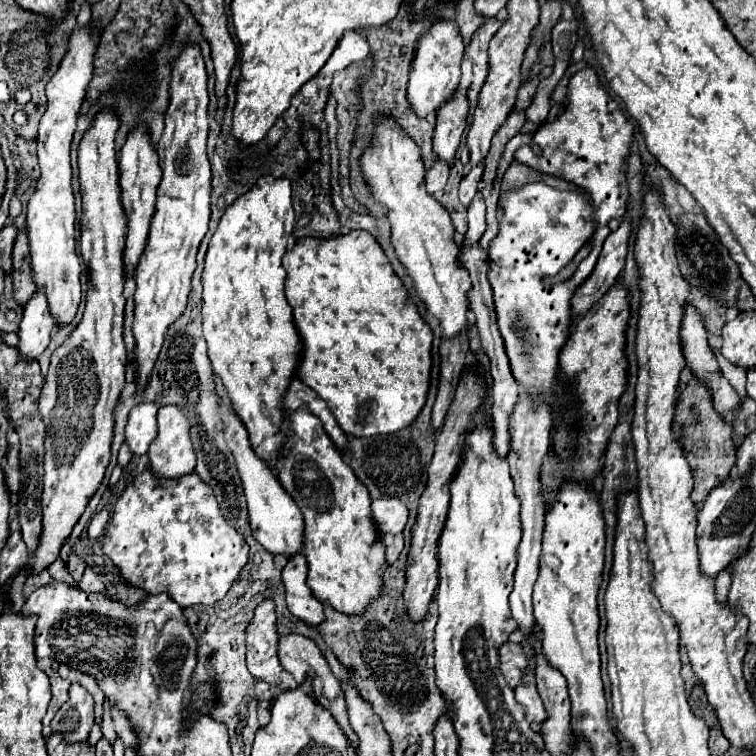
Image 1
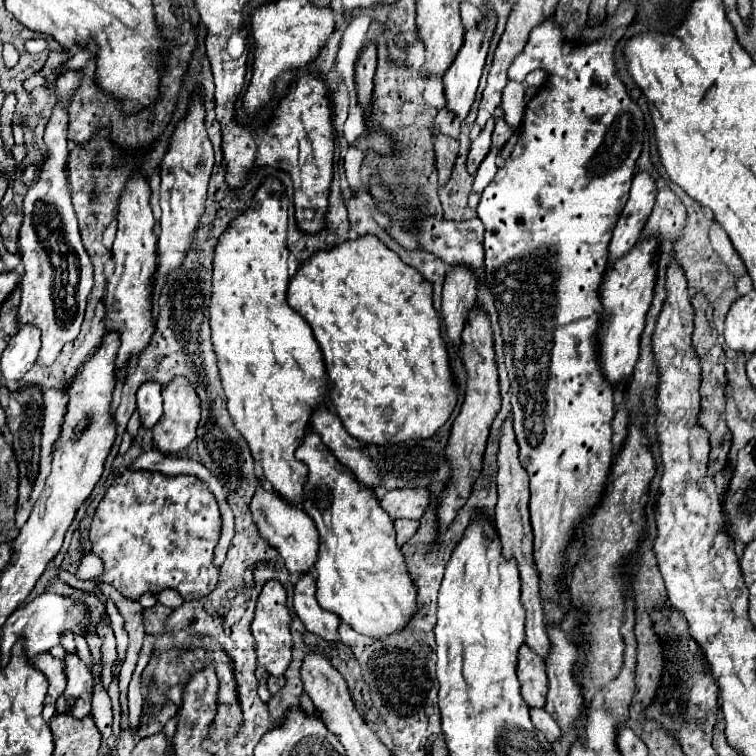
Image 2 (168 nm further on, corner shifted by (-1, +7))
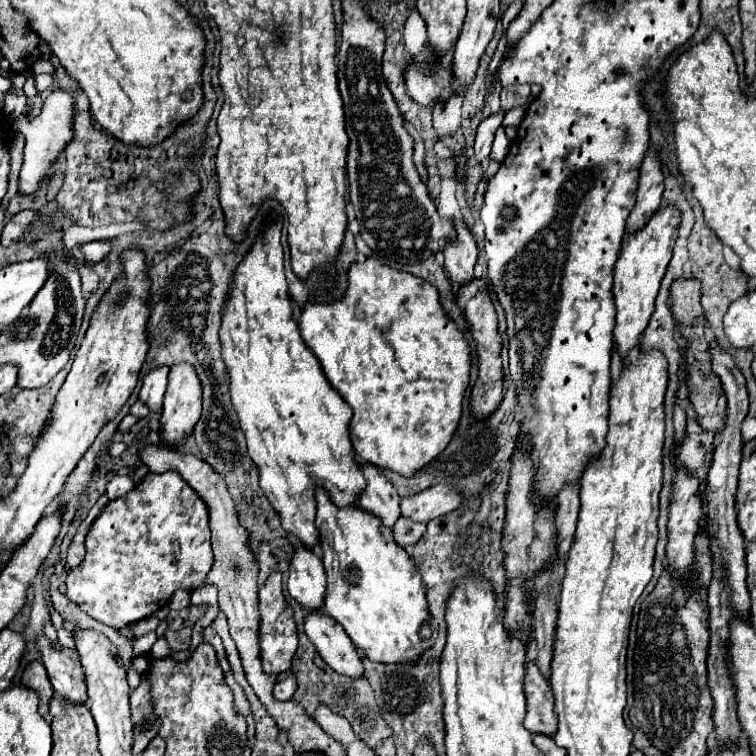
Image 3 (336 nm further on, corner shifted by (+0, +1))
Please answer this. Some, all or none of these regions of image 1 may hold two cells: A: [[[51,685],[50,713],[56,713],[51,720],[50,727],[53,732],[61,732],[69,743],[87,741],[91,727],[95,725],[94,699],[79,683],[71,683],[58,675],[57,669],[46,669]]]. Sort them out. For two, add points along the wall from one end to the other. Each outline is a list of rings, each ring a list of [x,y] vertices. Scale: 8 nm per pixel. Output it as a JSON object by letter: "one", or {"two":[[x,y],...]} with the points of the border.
{"A":{"two":[[71,683],[68,688],[67,699],[55,712]]}}

